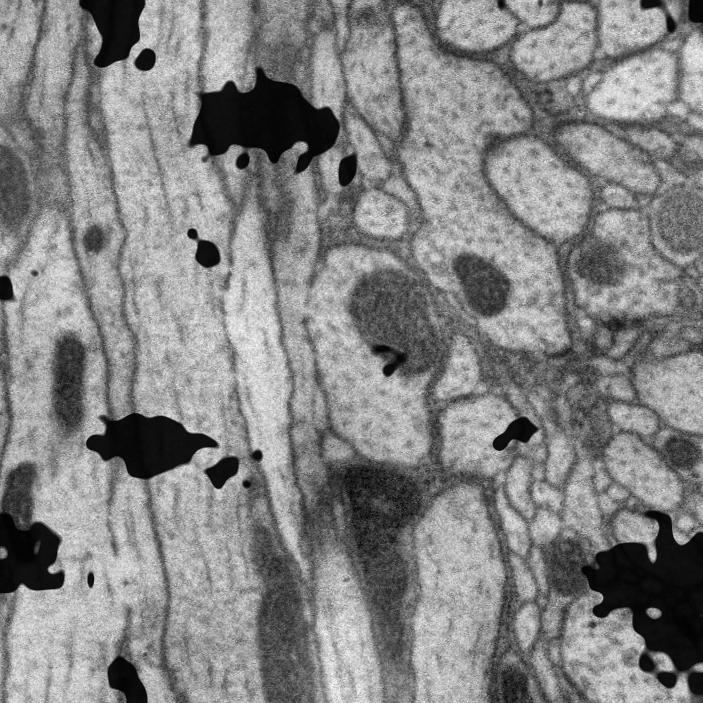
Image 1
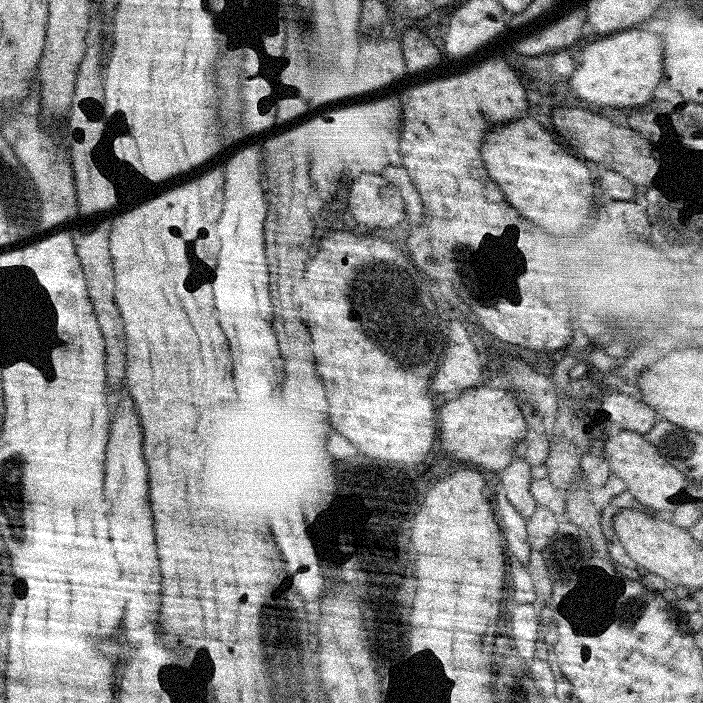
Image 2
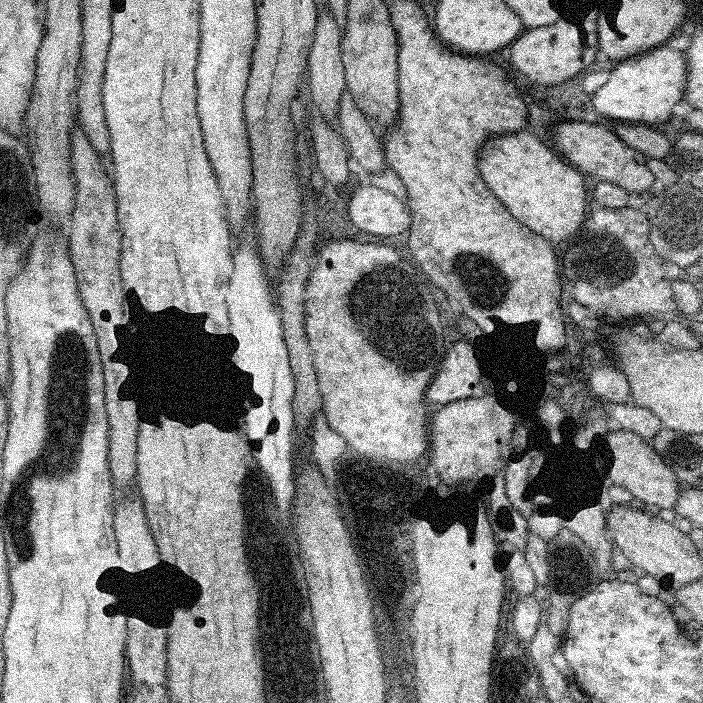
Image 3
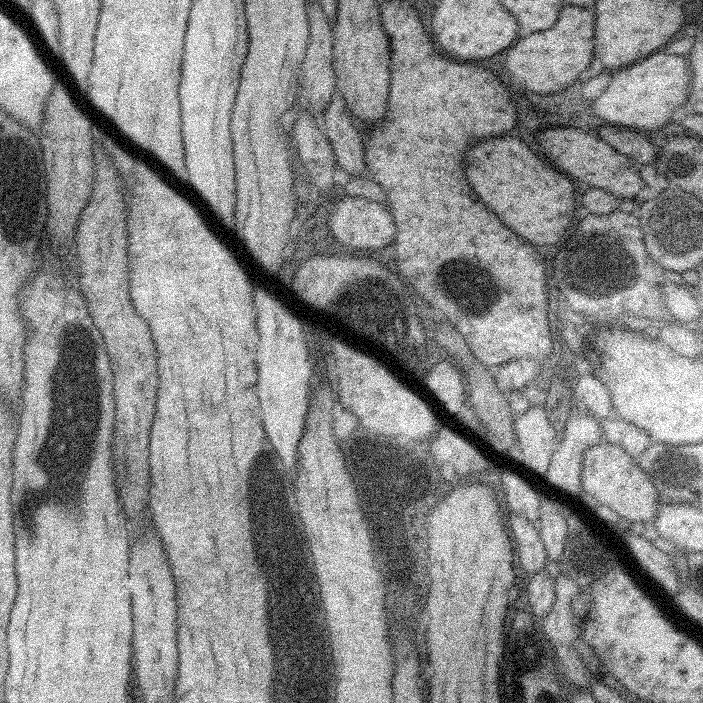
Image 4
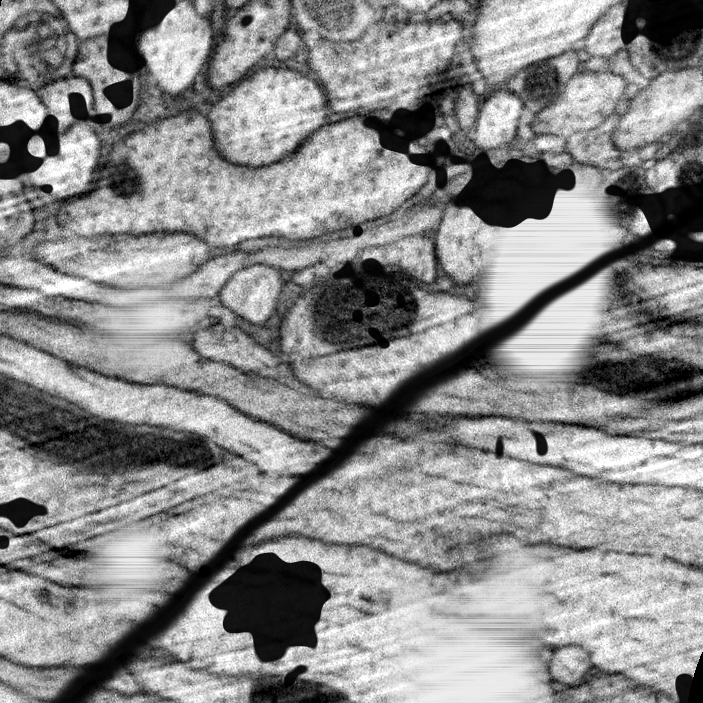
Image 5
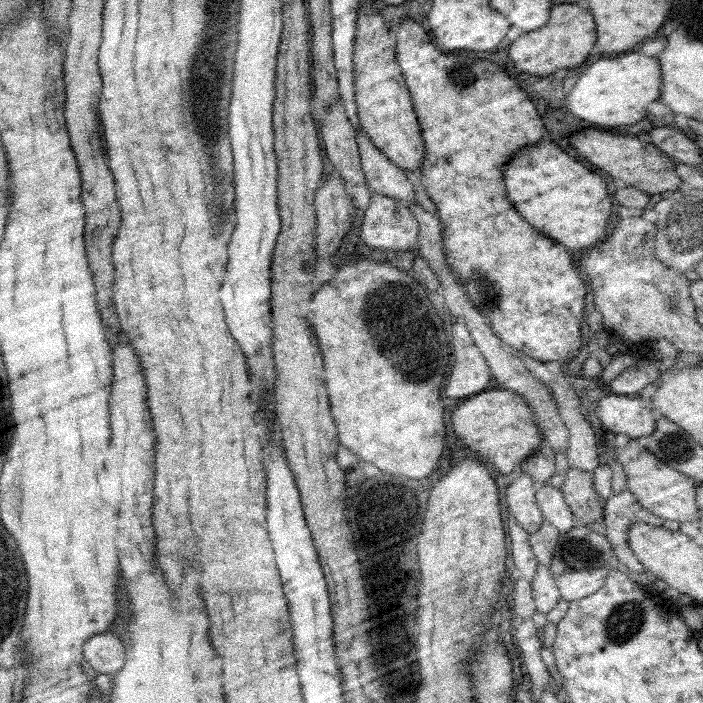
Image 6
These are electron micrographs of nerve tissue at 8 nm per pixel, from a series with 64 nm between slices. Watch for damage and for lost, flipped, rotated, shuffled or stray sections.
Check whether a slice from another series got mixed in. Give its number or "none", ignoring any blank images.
none

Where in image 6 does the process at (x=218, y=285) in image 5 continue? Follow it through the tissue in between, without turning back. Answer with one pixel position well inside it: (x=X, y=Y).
(x=384, y=178)

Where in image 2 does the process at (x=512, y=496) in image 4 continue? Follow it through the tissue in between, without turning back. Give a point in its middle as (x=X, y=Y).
(x=514, y=526)

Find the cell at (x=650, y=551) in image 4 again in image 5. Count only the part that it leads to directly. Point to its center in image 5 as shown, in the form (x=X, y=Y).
(x=673, y=98)

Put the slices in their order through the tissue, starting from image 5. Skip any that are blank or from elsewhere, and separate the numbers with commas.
5, 6, 2, 1, 3, 4

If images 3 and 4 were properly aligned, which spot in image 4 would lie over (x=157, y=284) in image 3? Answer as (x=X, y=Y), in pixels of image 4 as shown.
(x=171, y=269)

